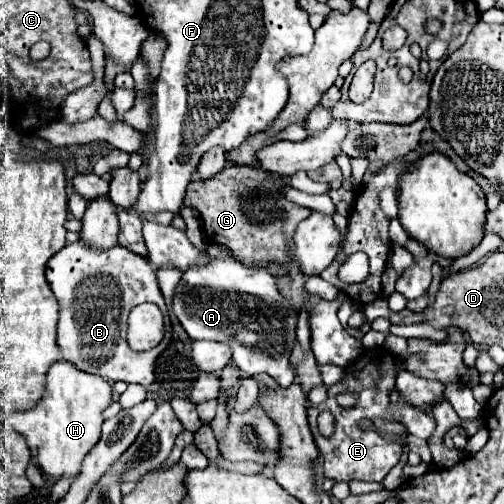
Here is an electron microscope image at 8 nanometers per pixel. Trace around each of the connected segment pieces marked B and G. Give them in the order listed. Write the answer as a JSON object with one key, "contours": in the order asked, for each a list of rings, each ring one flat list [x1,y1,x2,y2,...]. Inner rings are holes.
{"contours":[[[74,241,66,243,66,247,48,261,46,279,60,303,58,347,62,359,68,359,74,367,80,367,80,371,90,371,112,383,124,381,150,385,156,381,156,359,170,345,172,327,168,305,164,305,164,297,160,295,152,263,120,245,92,251,88,243],[140,303,156,303,166,319,166,337,162,345,146,353,134,353,126,343,128,313]],[[230,165,206,181,192,181,186,191,186,205,200,213,206,243,228,247,236,259,254,269,268,269,270,263,284,267,284,275,276,275,280,293,292,303,294,311,300,313,304,305,304,273,292,263,290,235,298,223,310,215,310,209,298,207,280,195,284,187,280,177,274,177,260,167]]]}

